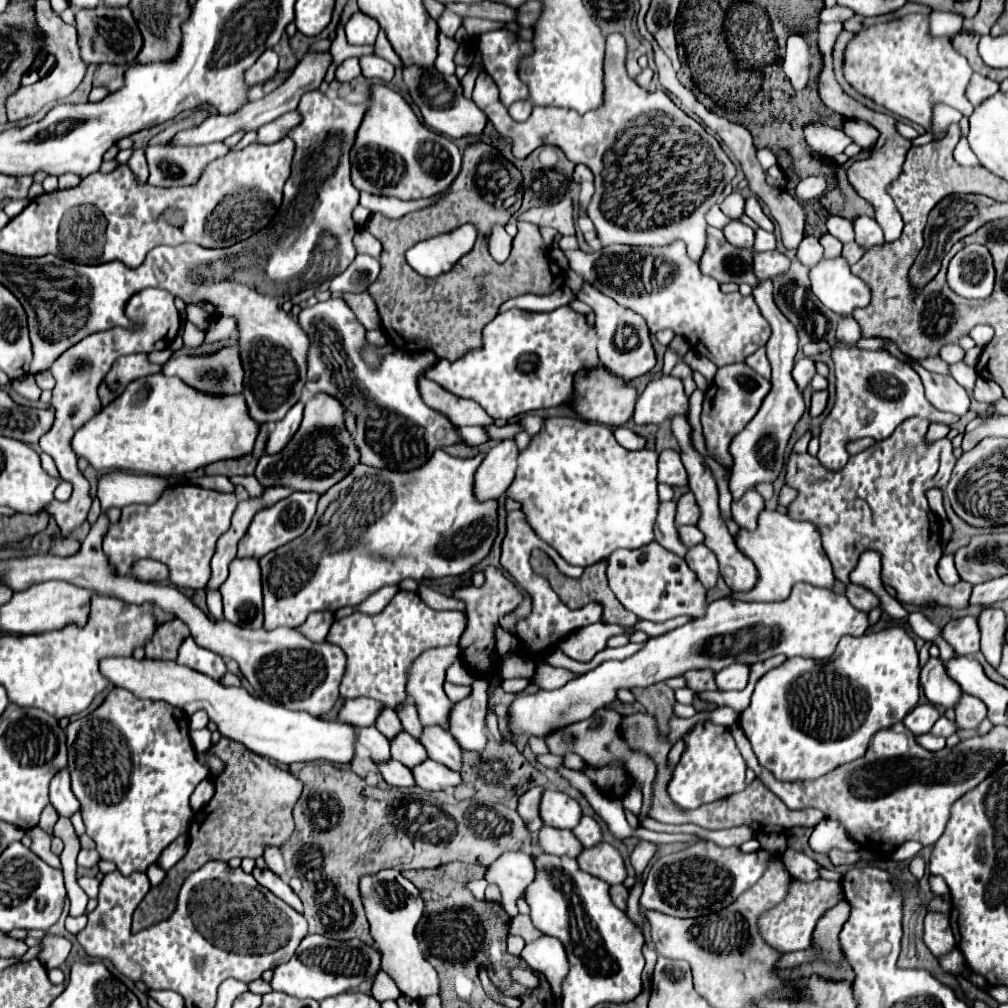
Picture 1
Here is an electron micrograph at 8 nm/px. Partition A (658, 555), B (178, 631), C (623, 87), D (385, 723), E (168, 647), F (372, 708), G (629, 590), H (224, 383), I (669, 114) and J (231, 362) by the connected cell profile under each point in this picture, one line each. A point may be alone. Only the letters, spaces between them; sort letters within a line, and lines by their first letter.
A G
B E
C I
D
F
H J

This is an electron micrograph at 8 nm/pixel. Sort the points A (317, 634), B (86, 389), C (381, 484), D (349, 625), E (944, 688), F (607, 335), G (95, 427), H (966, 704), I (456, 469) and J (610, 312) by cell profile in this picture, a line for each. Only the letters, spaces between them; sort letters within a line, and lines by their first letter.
A
B
C I
D
E
F J
G
H

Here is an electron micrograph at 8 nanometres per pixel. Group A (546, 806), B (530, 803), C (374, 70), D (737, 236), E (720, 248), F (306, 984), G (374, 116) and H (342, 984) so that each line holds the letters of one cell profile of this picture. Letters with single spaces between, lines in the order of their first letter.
A
B
C
D
E
F H
G

